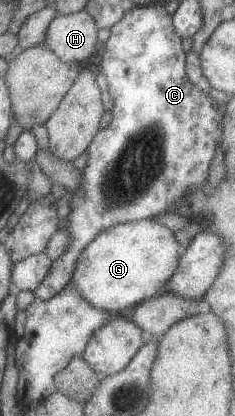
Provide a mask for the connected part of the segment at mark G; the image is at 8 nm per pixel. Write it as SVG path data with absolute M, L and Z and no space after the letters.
M157 219L120 224L97 236L83 252L73 283L97 308L120 314L128 306L136 307L167 291L179 272L183 255L178 232Z

